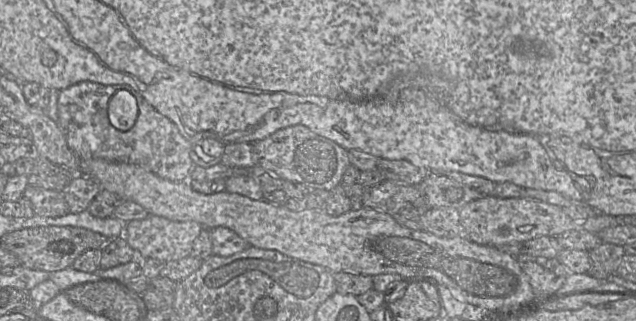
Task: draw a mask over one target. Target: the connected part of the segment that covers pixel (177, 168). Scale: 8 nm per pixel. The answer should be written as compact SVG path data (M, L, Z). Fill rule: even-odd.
M79 82L59 92L58 116L67 145L79 159L134 164L173 182L187 182L195 166L190 157L192 143L130 87Z

